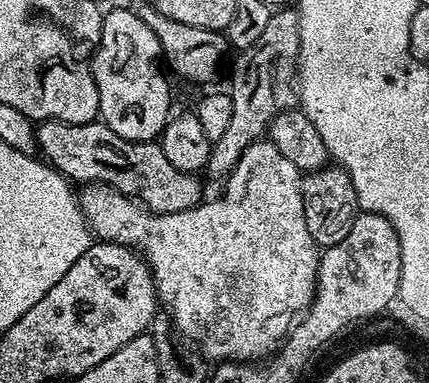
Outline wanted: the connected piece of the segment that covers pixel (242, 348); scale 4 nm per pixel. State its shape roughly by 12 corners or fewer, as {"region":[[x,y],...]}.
{"region":[[261,138],[223,192],[78,192],[208,362],[260,362],[316,296],[299,168]]}

